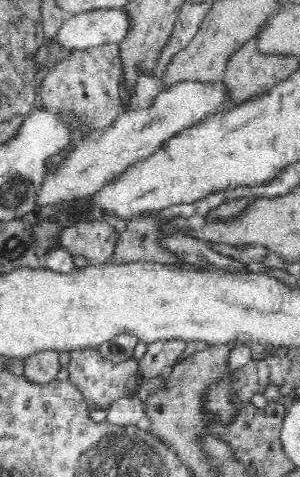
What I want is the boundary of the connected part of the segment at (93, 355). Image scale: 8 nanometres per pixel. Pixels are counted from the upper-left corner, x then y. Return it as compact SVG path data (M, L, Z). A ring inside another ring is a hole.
M90 347L70 352L70 362L68 362L67 368L69 372L68 380L82 391L88 406L92 409L107 410L112 402L118 400L119 397L123 397L134 388L137 368L138 362L134 359L114 363L104 359L98 348Z

